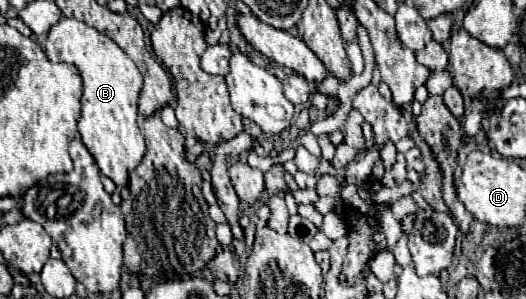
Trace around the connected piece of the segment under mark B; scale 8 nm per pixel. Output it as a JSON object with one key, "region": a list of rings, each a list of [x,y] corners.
{"region":[[[63,16],[51,28],[47,42],[45,42],[45,54],[51,62],[67,62],[79,70],[79,74],[83,78],[83,86],[85,86],[83,98],[81,98],[81,118],[77,122],[81,140],[87,146],[87,150],[93,154],[101,174],[109,176],[117,186],[127,186],[129,170],[131,168],[135,170],[145,156],[145,140],[137,126],[137,100],[139,100],[139,92],[143,86],[143,76],[137,70],[135,62],[109,36],[101,34],[99,30],[95,30],[75,18],[67,18],[67,16]]]}

